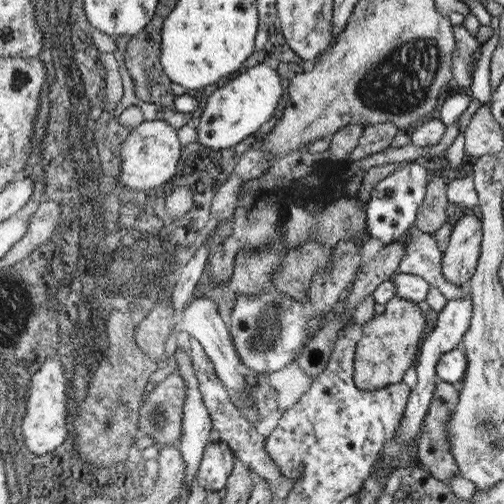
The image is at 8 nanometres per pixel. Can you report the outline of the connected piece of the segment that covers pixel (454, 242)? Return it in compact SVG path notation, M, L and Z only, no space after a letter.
M469 212L467 216L457 216L453 220L451 238L441 256L441 272L445 274L445 280L457 286L467 286L481 258L481 240L483 224L479 216Z

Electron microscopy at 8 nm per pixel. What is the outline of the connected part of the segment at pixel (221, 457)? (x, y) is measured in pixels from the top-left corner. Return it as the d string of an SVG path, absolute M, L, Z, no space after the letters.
M221 440L209 442L203 450L203 458L195 472L195 480L207 492L223 492L235 466L235 452Z

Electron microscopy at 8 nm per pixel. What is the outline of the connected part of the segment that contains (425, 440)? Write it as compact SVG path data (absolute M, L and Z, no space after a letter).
M437 382L437 388L433 392L433 400L429 404L429 412L425 414L425 420L423 420L423 426L421 426L421 436L417 440L417 458L419 462L429 468L429 474L433 478L437 478L439 482L445 482L449 486L449 480L455 478L459 472L459 464L453 456L453 446L449 442L449 432L447 432L447 426L449 426L449 420L451 420L451 414L455 410L455 402L457 402L457 390L447 384L447 382Z

